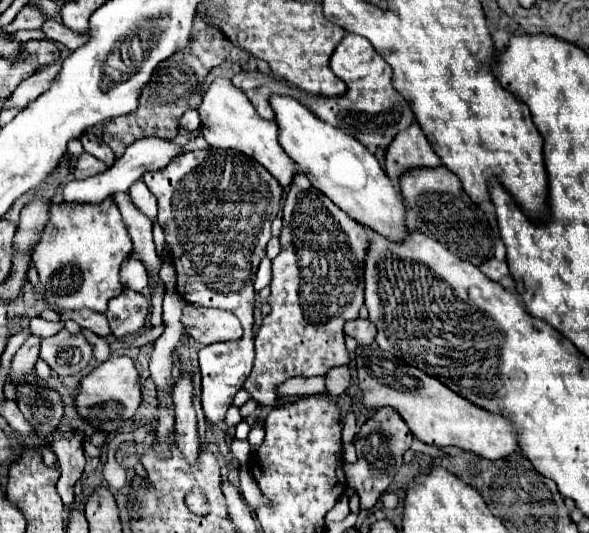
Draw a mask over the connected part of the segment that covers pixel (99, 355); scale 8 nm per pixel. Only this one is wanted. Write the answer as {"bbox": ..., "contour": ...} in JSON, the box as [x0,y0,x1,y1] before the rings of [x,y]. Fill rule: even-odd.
{"bbox":[82,329,110,364],"contour":[[[83,329],[82,333],[93,347],[93,358],[97,364],[107,360],[109,357],[105,357],[105,354],[110,353],[109,344],[103,338],[96,336],[87,329]]]}

